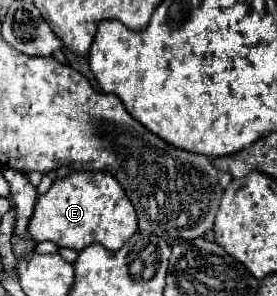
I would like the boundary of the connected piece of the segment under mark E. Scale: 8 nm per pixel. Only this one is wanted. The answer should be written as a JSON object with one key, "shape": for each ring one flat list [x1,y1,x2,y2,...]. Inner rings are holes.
{"shape":[[79,171,55,179,51,189,37,197,27,231,37,243,53,241,59,247,75,251,99,243,115,251,137,231,137,217,131,201,127,201,127,195,111,175,103,171]]}

